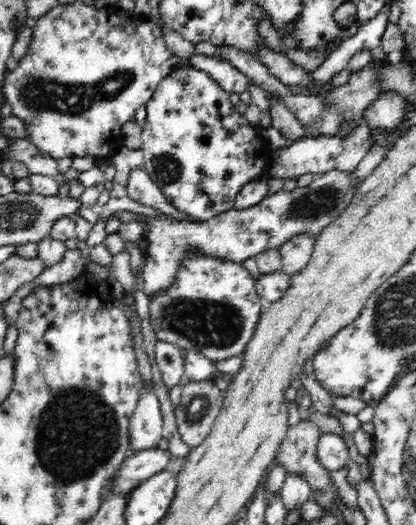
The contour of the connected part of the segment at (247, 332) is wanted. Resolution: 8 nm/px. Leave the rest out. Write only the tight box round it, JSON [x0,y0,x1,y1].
[150,255,261,361]

